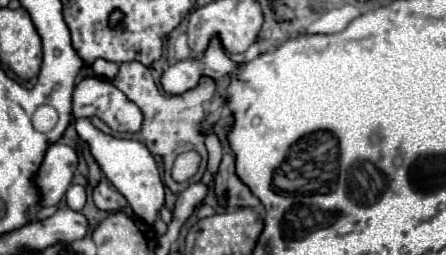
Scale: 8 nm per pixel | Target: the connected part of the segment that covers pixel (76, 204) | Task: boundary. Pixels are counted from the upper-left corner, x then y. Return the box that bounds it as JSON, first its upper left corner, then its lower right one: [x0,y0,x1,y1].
[66,185,86,211]

